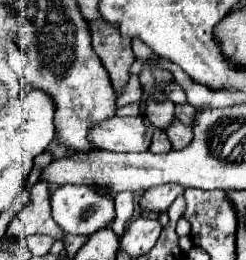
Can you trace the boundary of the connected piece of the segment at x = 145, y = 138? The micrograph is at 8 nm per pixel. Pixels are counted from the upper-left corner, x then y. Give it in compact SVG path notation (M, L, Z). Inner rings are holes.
M145 115L111 117L111 121L103 121L95 129L91 129L89 139L97 149L105 149L105 151L113 151L113 153L141 153L141 151L149 149L151 139L153 139L153 131L155 131L155 127L151 125L151 121Z

